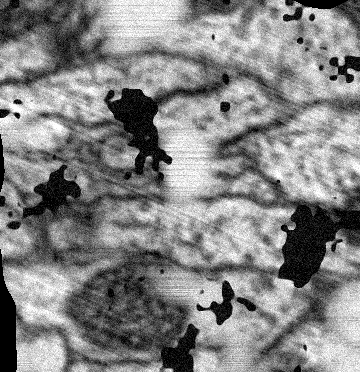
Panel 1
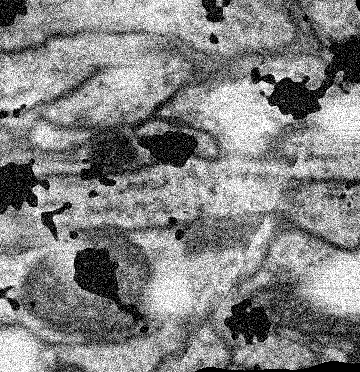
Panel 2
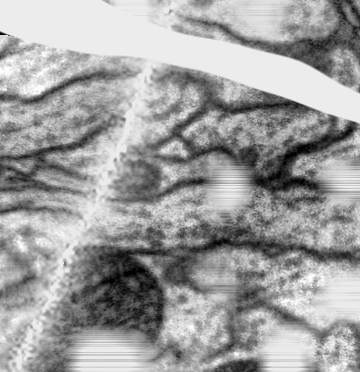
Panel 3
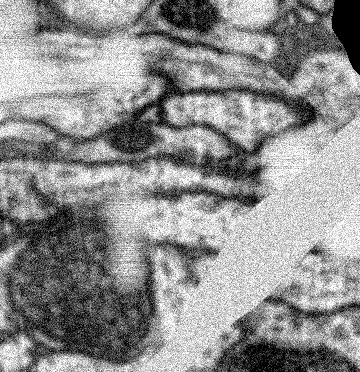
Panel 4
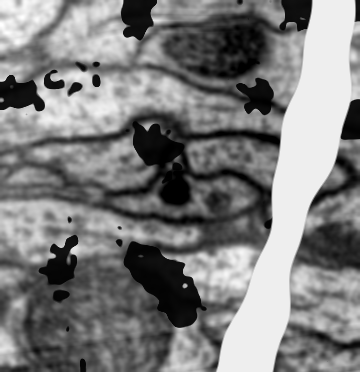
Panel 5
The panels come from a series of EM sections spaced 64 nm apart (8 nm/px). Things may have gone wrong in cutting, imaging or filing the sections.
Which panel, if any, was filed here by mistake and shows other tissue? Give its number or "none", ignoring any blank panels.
none

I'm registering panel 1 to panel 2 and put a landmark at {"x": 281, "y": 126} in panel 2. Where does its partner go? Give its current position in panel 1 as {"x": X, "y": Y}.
{"x": 344, "y": 186}

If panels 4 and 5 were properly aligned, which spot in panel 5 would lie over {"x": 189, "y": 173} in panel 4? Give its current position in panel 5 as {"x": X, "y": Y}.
{"x": 225, "y": 225}

